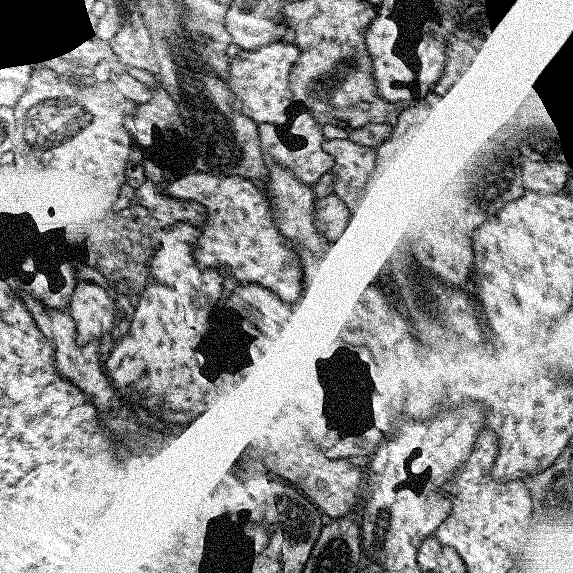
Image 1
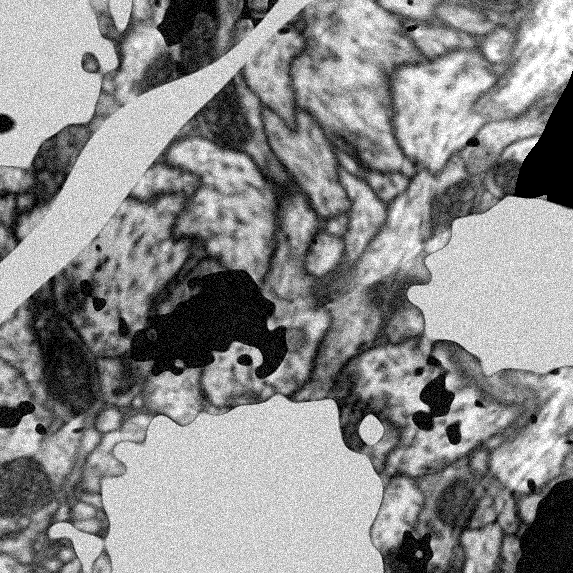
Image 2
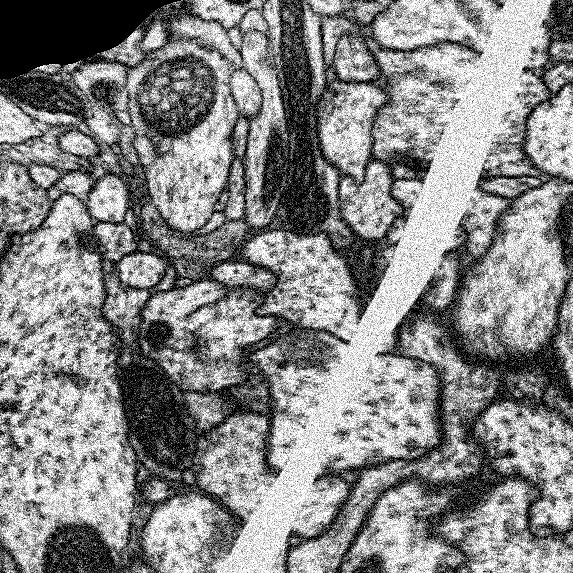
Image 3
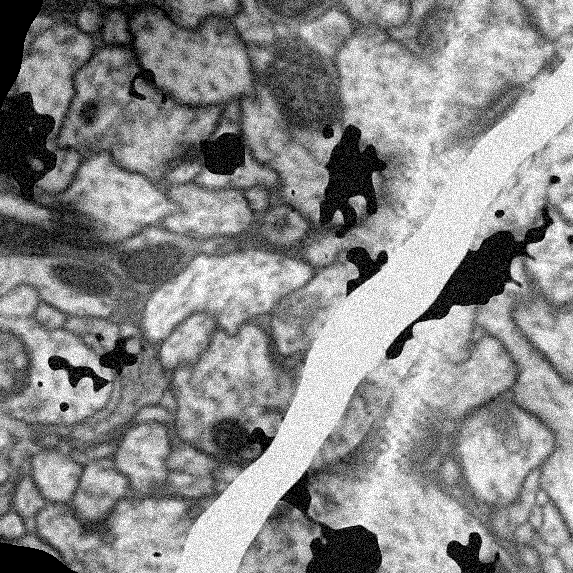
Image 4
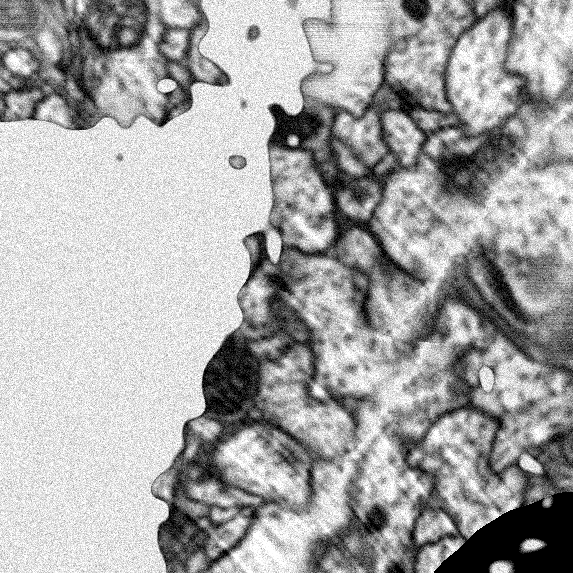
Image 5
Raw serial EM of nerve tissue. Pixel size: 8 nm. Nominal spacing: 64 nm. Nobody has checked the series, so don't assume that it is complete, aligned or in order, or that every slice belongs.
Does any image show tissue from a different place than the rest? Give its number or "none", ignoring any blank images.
none

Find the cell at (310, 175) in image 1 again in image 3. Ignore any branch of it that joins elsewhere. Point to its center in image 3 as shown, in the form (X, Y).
(367, 208)

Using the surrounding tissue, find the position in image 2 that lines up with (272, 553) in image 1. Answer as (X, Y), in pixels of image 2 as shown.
(129, 429)

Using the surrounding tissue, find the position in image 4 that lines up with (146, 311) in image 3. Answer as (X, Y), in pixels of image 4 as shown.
(199, 448)

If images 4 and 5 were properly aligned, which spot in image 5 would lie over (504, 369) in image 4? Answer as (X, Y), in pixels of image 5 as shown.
(336, 447)

